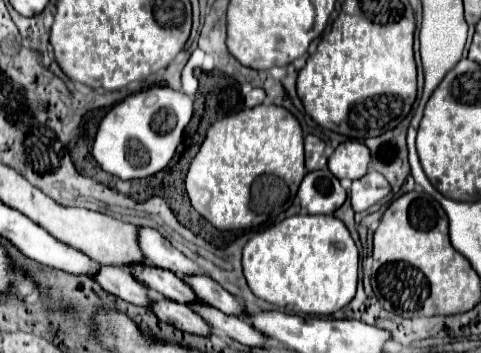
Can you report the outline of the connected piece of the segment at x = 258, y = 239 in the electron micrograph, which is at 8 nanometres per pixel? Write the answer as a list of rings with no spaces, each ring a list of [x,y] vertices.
[[[296,214],[260,229],[246,242],[242,258],[250,290],[286,312],[330,316],[356,294],[358,248],[336,216]]]

